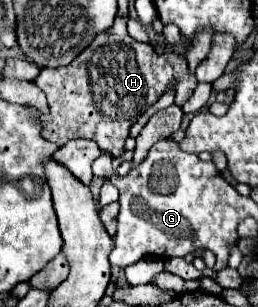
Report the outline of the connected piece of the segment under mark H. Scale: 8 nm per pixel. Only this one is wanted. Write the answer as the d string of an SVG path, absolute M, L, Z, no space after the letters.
M116 17L116 23L108 31L98 33L94 37L94 41L70 65L58 67L58 69L46 67L40 71L40 75L34 83L46 93L48 103L50 103L50 111L48 114L36 111L36 116L39 116L44 123L42 133L46 135L48 141L52 141L56 145L64 145L66 141L72 141L78 137L92 139L98 143L98 147L102 151L110 151L114 157L122 157L130 127L138 121L138 117L148 107L152 107L158 101L158 97L166 91L171 81L176 81L174 102L176 105L182 107L191 97L198 84L194 74L188 71L187 60L178 53L158 55L150 43L134 41L126 31L126 21L128 21L128 17Z

